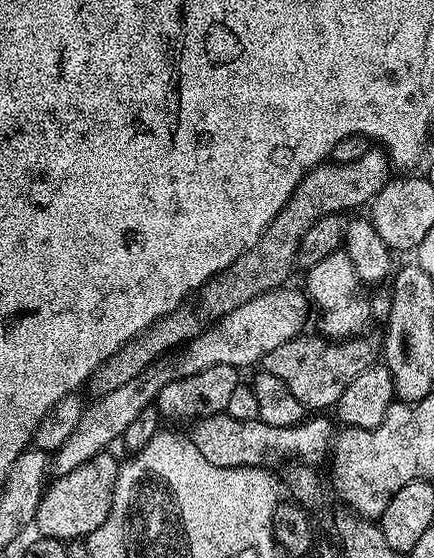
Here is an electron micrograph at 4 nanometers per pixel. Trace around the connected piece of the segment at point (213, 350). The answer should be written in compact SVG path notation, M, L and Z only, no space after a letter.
M286 285L276 291L268 291L239 309L231 309L222 319L216 320L208 329L201 332L196 339L184 344L176 352L177 371L193 371L199 373L216 363L231 365L244 369L254 363L260 364L261 358L271 349L283 345L283 341L291 341L302 334L305 318L311 312L311 304L304 290L292 291L292 286Z

